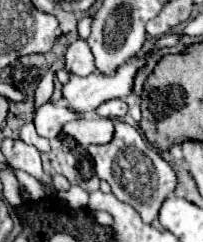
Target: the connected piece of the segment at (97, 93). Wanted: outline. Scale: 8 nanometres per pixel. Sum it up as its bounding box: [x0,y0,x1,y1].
[63,56,145,114]

